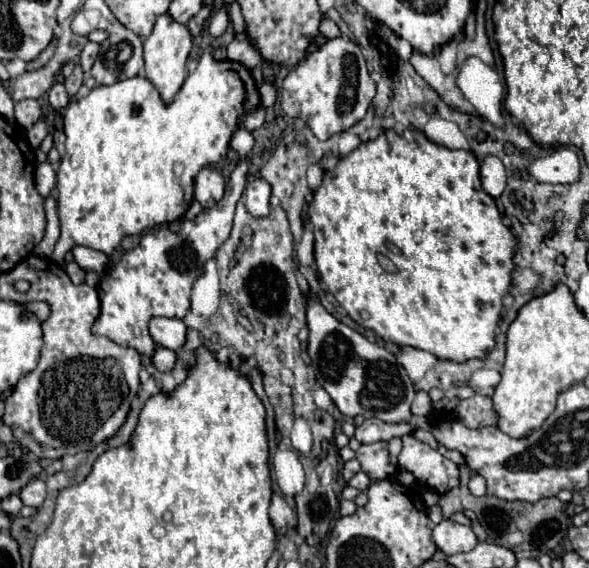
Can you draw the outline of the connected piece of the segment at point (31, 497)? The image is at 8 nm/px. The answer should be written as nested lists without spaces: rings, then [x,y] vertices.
[[[35,478],[31,480],[21,492],[19,492],[19,498],[25,506],[33,506],[33,508],[39,508],[45,500],[45,482],[41,478]]]

